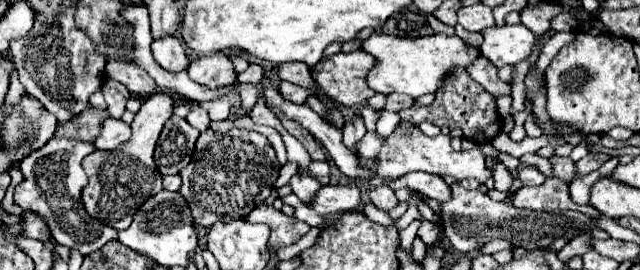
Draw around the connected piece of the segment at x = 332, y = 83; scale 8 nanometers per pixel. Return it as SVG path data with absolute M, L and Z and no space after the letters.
M364 49L352 53L338 53L328 61L322 59L318 67L312 69L312 77L326 93L326 97L340 105L352 107L376 95L376 91L372 91L366 83L366 77L372 71L374 63L376 59Z

